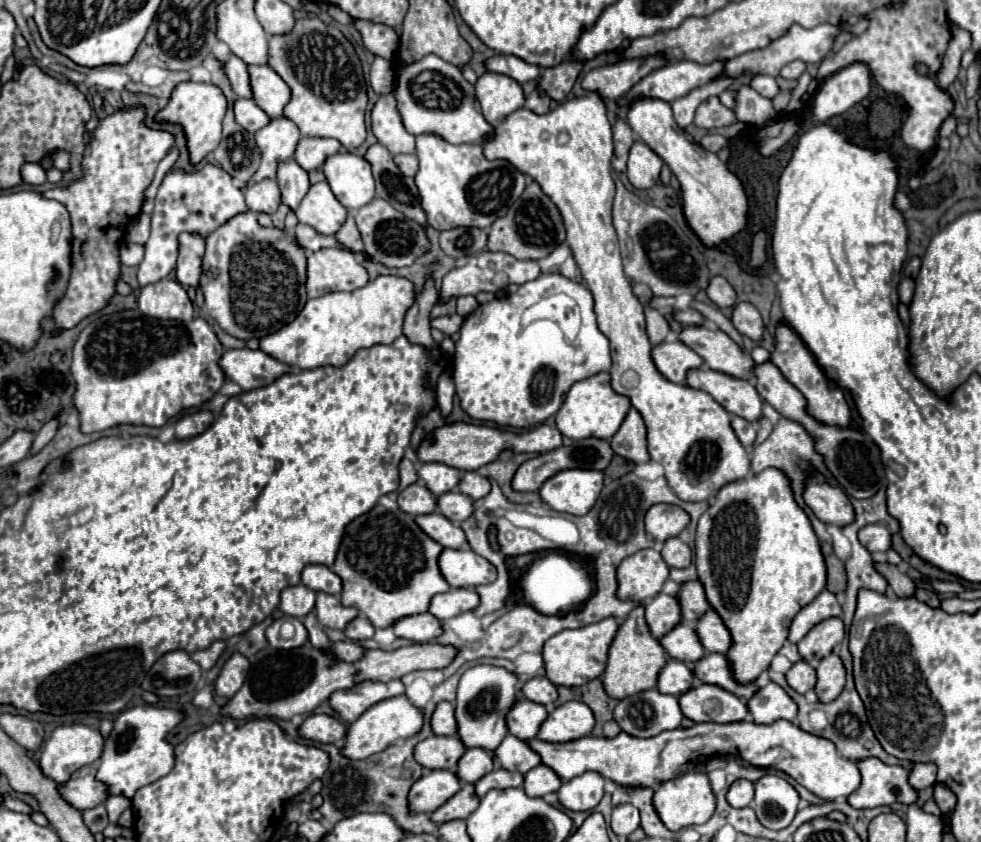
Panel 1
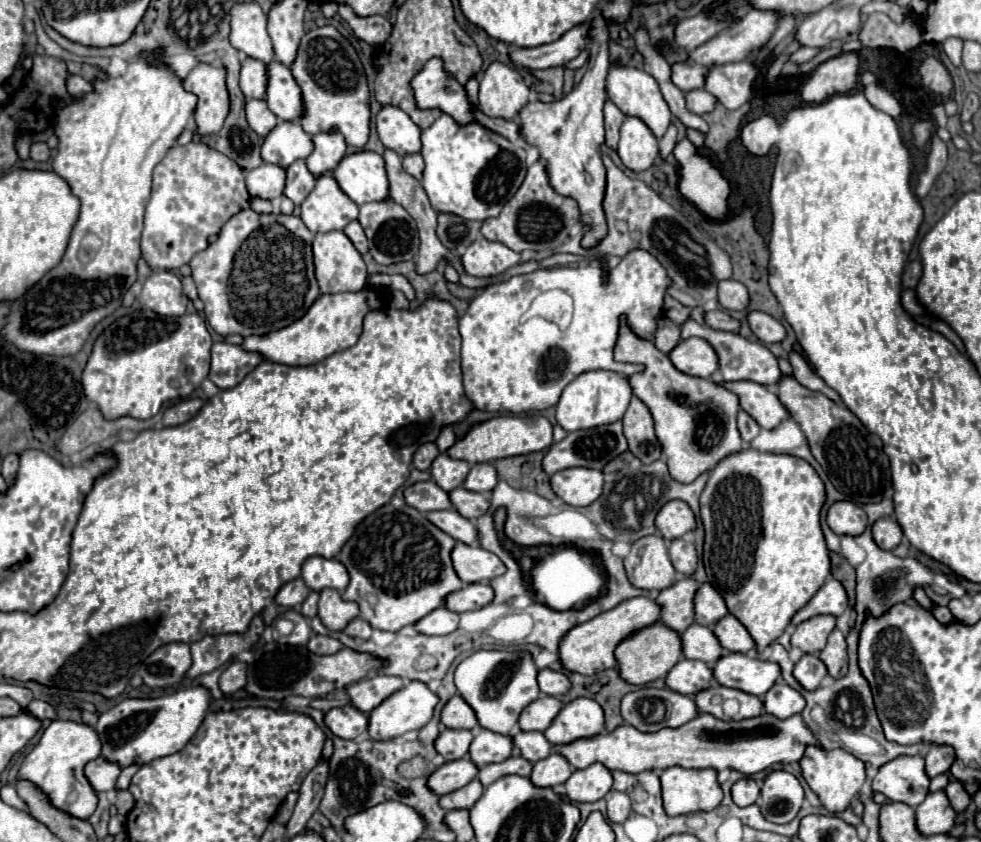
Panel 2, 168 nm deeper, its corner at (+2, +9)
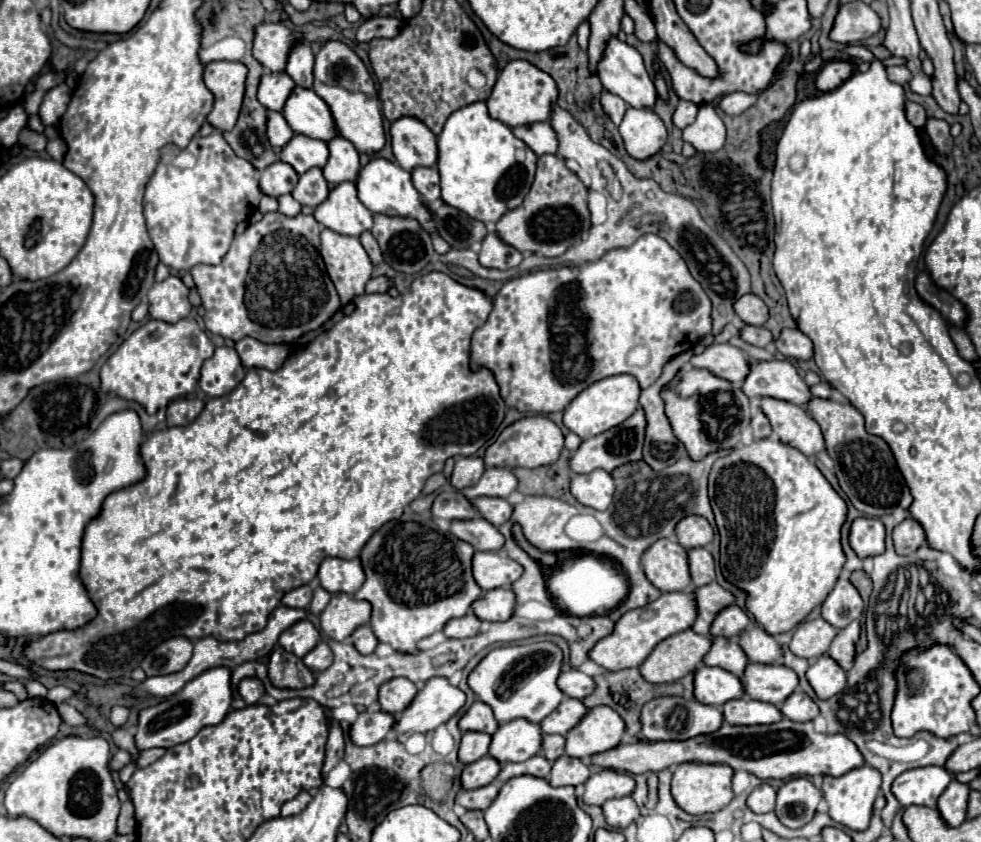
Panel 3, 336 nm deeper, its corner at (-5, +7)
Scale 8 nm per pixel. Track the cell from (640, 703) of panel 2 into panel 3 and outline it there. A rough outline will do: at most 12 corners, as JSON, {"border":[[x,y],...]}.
{"border":[[664,696],[642,708],[650,742],[690,740],[724,724],[722,708]]}

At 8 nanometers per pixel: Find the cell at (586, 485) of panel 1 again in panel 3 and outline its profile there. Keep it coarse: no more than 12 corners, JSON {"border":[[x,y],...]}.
{"border":[[604,470],[578,474],[572,496],[590,508],[606,510],[614,480]]}

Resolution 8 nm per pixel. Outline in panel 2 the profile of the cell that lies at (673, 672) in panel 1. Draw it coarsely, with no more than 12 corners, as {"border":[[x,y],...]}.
{"border":[[681,658],[665,678],[679,694],[709,686],[713,670],[701,660]]}

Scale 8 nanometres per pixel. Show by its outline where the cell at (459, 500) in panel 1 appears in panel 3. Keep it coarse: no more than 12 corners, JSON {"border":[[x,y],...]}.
{"border":[[474,498],[474,508],[494,526],[512,516],[504,498]]}

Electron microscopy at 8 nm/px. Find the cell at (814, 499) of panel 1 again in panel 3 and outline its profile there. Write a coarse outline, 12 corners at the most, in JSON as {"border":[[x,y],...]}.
{"border":[[856,518],[850,546],[860,558],[884,552],[878,518]]}

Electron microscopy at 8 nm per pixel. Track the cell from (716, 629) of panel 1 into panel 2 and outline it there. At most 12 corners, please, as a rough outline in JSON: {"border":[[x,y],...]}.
{"border":[[731,614],[713,624],[721,648],[745,654],[755,642]]}

